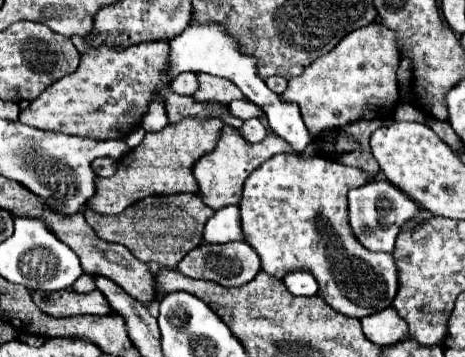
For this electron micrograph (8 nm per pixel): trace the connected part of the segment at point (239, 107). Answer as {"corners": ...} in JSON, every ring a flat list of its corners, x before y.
{"corners":[[193,19,187,29,177,37,177,39,171,39,169,41,169,47,171,47,171,53,169,53,169,65,167,65,167,77,169,79,175,79,179,73,183,71,203,71,203,73,209,73,209,75,215,75,215,77,223,77,223,79,229,79,233,81,241,93,249,99,249,101,231,101,227,107,229,107,229,113,233,113,233,117,237,119,247,119,243,123,243,127,239,129,241,135,251,141,251,143,257,143,265,137,267,129,261,125,259,119,251,119,251,117,259,117,261,113,267,115,267,121,269,121,269,127,273,133,281,135,283,139,287,139,293,149,301,151,305,149,305,145,311,141,311,135,299,115,299,109,297,105,291,105,291,103,285,103,281,101,281,97,277,93,273,93,265,81,261,81,259,73,257,73,257,63,255,63,255,57,249,57,241,51,241,45,239,41,227,33,225,25,215,25,215,23,199,23,197,19]]}

